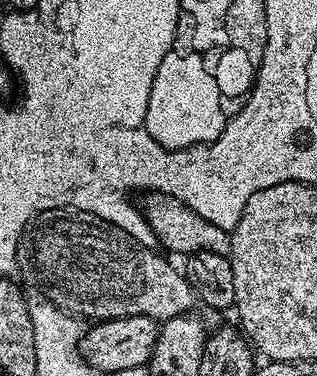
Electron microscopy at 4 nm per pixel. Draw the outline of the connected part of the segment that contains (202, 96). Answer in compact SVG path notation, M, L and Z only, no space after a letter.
M167 57L159 71L155 91L149 95L143 135L161 151L177 153L177 145L213 139L221 131L221 123L217 89L201 63L195 57Z

